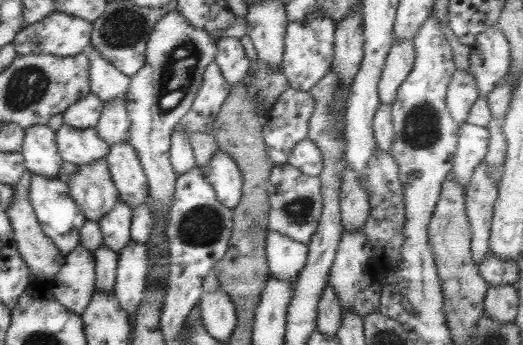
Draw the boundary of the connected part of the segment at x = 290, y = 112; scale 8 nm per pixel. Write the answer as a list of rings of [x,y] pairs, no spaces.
[[[287,88],[280,93],[279,99],[271,106],[266,125],[262,129],[262,136],[266,145],[268,156],[273,165],[287,164],[291,150],[299,141],[307,138],[309,118],[313,114],[315,102],[308,90]]]

